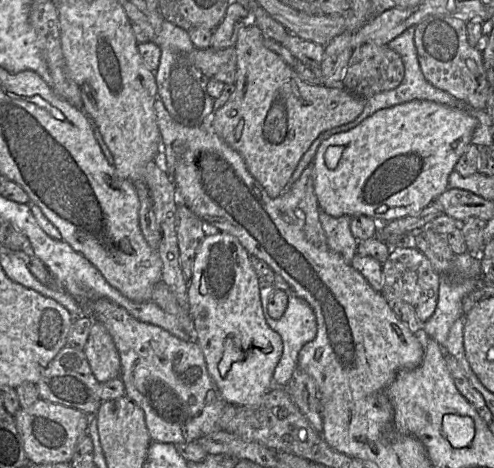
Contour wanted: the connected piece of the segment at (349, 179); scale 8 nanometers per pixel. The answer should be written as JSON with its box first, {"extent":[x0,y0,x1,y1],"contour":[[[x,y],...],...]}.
{"extent":[312,99,477,223],"contour":[[[415,99],[394,105],[390,108],[380,109],[364,119],[354,128],[330,135],[320,143],[312,161],[314,165],[314,192],[317,197],[319,208],[333,217],[340,217],[343,215],[365,215],[374,218],[378,223],[389,222],[419,213],[448,189],[449,175],[454,171],[455,164],[465,151],[466,147],[471,143],[471,138],[476,125],[477,120],[464,110],[430,100]]]}

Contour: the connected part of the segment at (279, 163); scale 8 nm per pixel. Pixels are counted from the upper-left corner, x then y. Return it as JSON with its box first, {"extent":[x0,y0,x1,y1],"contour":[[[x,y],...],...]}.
{"extent":[208,25,366,198],"contour":[[[256,25],[242,27],[234,49],[236,51],[235,91],[229,100],[215,110],[208,121],[210,128],[244,159],[250,174],[271,198],[281,195],[300,159],[323,132],[355,120],[363,111],[366,100],[341,85],[327,87],[311,85],[300,79],[276,53],[264,45],[264,35]]]}

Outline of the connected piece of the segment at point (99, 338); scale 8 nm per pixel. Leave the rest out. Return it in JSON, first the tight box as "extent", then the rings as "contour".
{"extent":[83,320,121,383],"contour":[[[94,320],[83,349],[95,378],[104,383],[121,374],[119,352],[105,326]]]}

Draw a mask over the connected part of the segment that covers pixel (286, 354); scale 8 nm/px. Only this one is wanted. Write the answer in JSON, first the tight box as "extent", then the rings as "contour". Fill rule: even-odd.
{"extent":[259,279,317,388],"contour":[[[259,279],[260,300],[265,321],[272,330],[280,335],[283,344],[281,358],[273,373],[273,382],[275,383],[276,387],[285,388],[295,368],[298,366],[299,351],[306,343],[314,340],[316,337],[317,321],[310,305],[302,298],[299,298],[292,290],[292,288],[287,291],[288,293],[286,293],[288,296],[288,303],[284,314],[277,320],[273,319],[268,314],[267,303],[270,295],[274,292],[274,290],[275,288],[273,286],[273,283]]]}

